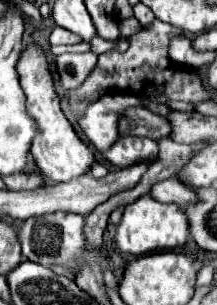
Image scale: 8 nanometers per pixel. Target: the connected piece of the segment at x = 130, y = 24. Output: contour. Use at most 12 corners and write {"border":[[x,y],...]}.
{"border":[[132,17],[119,22],[120,33],[129,37],[141,30]]}

